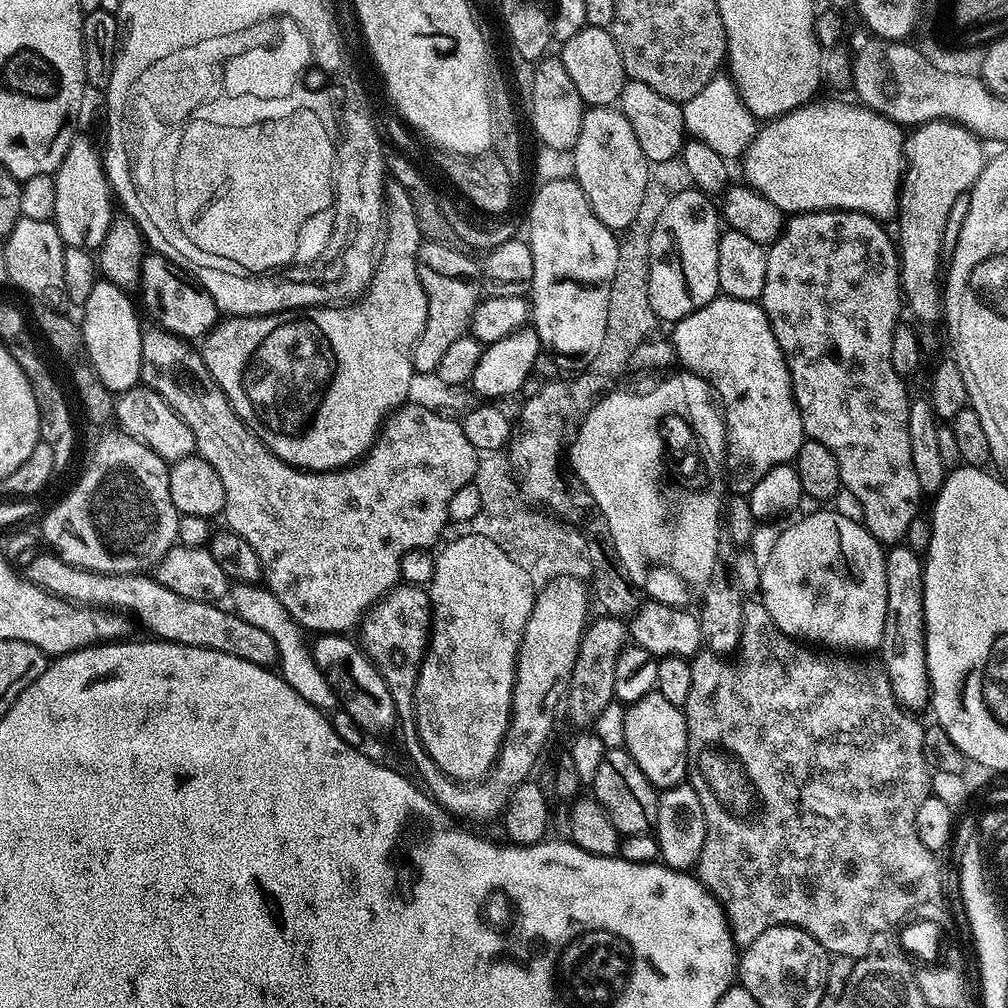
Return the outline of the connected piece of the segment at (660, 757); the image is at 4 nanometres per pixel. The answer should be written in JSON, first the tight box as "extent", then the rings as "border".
{"extent":[624,691,688,790],"border":[[[652,691],[624,710],[624,747],[657,790],[685,783],[688,775],[688,727],[681,708]]]}

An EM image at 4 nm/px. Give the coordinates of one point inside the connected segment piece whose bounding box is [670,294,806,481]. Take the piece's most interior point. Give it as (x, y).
(729, 342)

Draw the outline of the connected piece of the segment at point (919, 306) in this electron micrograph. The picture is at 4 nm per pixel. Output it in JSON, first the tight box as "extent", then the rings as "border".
{"extent":[898,119,986,324],"border":[[[937,119],[928,121],[925,124],[917,124],[911,131],[907,133],[904,142],[904,162],[902,168],[902,179],[900,182],[900,191],[898,193],[898,221],[900,220],[900,240],[898,236],[898,255],[900,257],[900,287],[902,289],[903,299],[906,301],[906,308],[913,312],[918,319],[924,324],[932,324],[942,316],[942,260],[940,264],[940,251],[944,248],[944,231],[948,228],[948,219],[952,216],[952,211],[956,208],[956,203],[963,201],[968,193],[972,191],[974,182],[978,178],[978,174],[982,174],[984,169],[984,161],[986,159],[985,145],[982,143],[981,137],[975,132],[971,132],[963,123],[956,123],[953,120]]]}

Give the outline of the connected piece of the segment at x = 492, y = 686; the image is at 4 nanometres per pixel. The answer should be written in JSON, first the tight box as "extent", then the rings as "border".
{"extent":[414,534,537,782],"border":[[[465,534],[457,540],[452,540],[441,552],[435,553],[436,565],[434,566],[434,578],[431,584],[427,585],[426,591],[432,603],[432,626],[428,637],[428,650],[424,653],[424,660],[420,664],[420,673],[416,679],[414,689],[414,711],[416,714],[416,732],[420,736],[420,745],[430,754],[435,762],[453,782],[479,782],[492,771],[492,765],[500,756],[500,747],[504,741],[504,735],[508,724],[512,720],[512,695],[514,694],[514,682],[516,681],[516,659],[520,653],[520,643],[524,640],[526,622],[534,610],[536,601],[537,585],[531,578],[526,577],[522,566],[506,554],[498,542],[494,542],[485,536],[474,536]]]}

